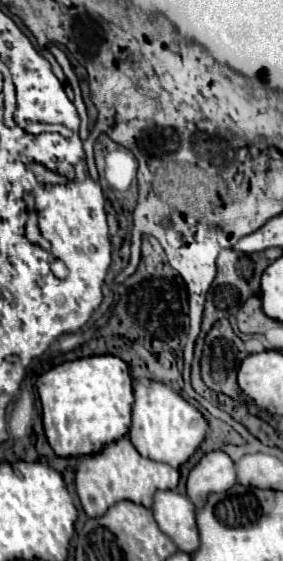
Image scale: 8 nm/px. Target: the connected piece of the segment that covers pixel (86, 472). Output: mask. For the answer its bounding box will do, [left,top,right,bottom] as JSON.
[75,437,179,517]

